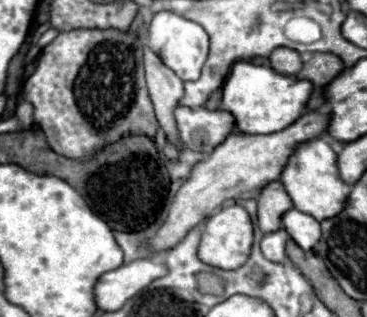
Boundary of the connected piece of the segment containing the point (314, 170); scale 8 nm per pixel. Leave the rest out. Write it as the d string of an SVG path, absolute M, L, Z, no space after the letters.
M325 138L301 142L289 156L279 180L289 198L293 200L293 206L297 210L303 210L305 214L311 214L319 222L339 214L345 208L345 200L349 196L349 186L339 178L337 154Z

